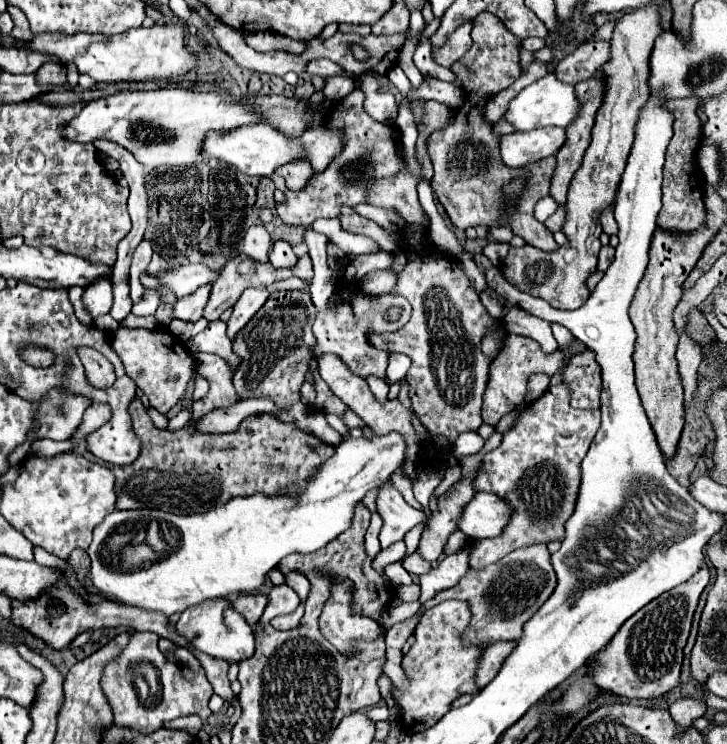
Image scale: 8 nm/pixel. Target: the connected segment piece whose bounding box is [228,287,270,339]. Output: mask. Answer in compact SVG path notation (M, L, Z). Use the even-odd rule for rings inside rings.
M248 287L240 295L238 303L234 305L232 317L228 319L228 335L234 339L234 335L256 315L256 311L268 301L268 289L266 287Z

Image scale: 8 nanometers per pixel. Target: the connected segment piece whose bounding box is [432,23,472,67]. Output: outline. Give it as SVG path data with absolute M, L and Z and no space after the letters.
M464 23L462 27L458 27L458 29L450 35L450 39L446 41L446 45L444 45L438 53L432 55L434 61L440 63L442 67L452 67L452 63L460 61L460 59L468 53L468 49L472 47L470 29L472 29L470 23Z

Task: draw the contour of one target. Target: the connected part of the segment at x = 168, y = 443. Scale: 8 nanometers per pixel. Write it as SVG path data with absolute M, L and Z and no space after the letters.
M140 397L132 399L130 409L132 429L140 439L140 455L132 465L110 465L102 463L104 467L114 473L116 477L116 509L160 509L174 515L194 515L200 511L208 511L210 507L218 507L220 503L228 503L228 499L238 495L276 495L276 491L296 491L296 487L304 487L310 475L334 455L334 447L322 443L310 433L296 429L292 423L282 423L274 415L256 415L248 417L236 433L230 435L198 435L190 433L188 429L180 431L164 431L158 429L144 411Z

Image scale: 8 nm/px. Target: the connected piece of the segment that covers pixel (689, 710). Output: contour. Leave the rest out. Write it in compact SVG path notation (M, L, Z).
M682 697L682 701L678 699L678 701L674 701L672 705L670 705L670 715L672 715L672 719L680 725L680 727L690 727L692 725L692 721L696 719L696 717L702 717L706 713L706 703L704 701L700 701L700 699L684 699Z

